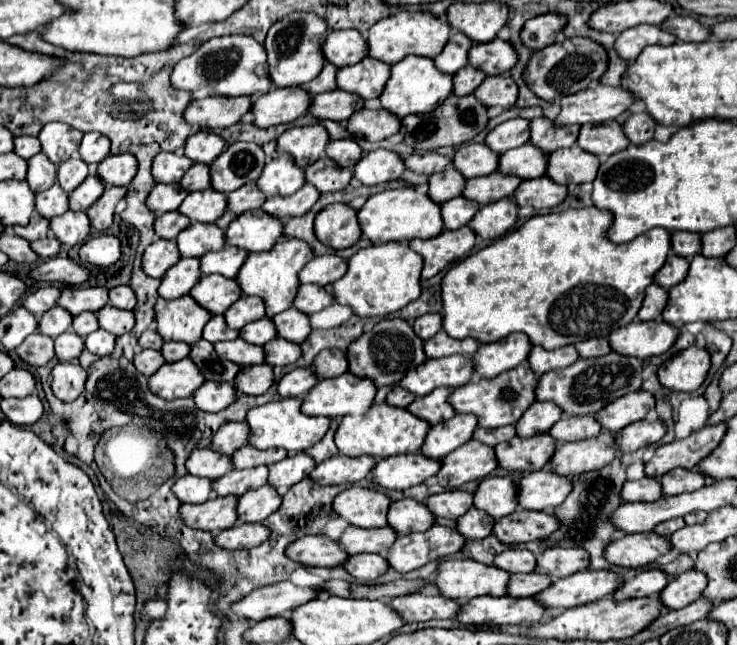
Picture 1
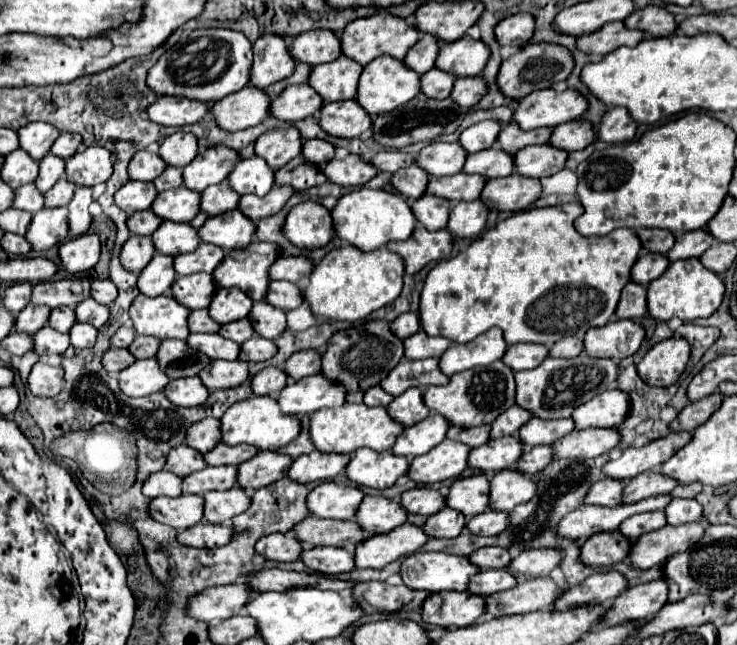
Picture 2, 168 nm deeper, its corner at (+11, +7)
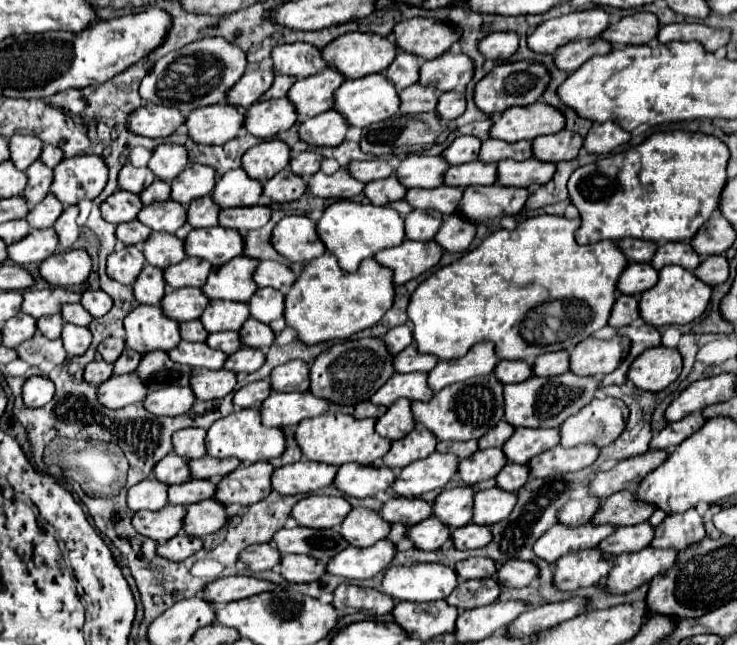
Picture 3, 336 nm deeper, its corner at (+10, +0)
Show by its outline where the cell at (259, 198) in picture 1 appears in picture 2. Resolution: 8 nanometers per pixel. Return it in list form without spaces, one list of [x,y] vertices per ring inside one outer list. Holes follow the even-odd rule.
[[[219,183],[219,185],[211,185],[209,189],[201,191],[201,211],[205,211],[209,217],[221,215],[225,211],[233,211],[237,207],[237,193],[233,193],[233,189],[229,189],[229,185]]]

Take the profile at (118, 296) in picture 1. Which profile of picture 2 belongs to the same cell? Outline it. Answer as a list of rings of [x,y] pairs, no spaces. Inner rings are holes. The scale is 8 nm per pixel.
[[[97,279],[91,283],[91,297],[101,305],[111,305],[117,297],[117,287],[109,279]]]

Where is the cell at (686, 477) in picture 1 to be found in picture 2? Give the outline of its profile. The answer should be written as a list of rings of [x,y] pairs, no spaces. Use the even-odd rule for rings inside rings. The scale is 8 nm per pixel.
[[[645,471],[627,481],[621,503],[637,503],[647,497],[667,495],[675,485],[677,485],[677,481],[673,481],[671,477],[661,477],[661,473],[657,473],[657,471]]]

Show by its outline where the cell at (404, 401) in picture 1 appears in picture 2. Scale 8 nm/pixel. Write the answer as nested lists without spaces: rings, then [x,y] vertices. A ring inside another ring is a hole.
[[[375,385],[375,387],[369,389],[369,391],[365,391],[365,395],[363,395],[363,403],[369,405],[369,407],[375,407],[375,405],[387,407],[391,401],[393,401],[393,397],[391,397],[389,393],[385,393],[379,385]]]

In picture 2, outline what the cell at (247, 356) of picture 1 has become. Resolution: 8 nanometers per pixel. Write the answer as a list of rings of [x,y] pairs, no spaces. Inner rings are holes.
[[[219,333],[215,335],[189,335],[187,337],[187,345],[203,355],[207,355],[209,359],[227,359],[227,361],[235,361],[237,353],[239,353],[239,345],[223,339]]]

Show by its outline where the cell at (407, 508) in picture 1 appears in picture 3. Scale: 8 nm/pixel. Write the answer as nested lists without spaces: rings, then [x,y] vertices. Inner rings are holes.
[[[354,508],[342,522],[342,536],[358,548],[368,548],[390,534],[390,524],[376,510]]]

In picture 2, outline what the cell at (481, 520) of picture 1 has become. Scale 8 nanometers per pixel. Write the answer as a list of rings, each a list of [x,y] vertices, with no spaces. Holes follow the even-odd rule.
[[[443,507],[437,513],[429,515],[421,529],[425,531],[427,537],[451,539],[451,537],[457,537],[463,527],[465,527],[465,517],[449,507]]]

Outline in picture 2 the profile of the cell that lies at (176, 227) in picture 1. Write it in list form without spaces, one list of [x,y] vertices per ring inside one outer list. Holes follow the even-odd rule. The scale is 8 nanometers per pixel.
[[[149,209],[141,211],[141,213],[133,213],[127,219],[129,233],[133,233],[133,235],[145,235],[145,237],[153,235],[155,229],[159,227],[159,223],[161,223],[161,219],[155,213],[149,213]]]

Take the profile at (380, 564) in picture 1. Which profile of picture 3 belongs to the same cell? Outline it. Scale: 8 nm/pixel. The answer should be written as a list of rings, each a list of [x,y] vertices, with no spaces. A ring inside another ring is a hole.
[[[282,556],[280,572],[288,582],[314,582],[326,574],[326,562],[312,556]]]

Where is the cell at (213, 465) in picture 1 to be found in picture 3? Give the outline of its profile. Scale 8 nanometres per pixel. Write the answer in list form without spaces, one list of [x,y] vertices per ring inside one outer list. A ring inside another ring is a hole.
[[[168,454],[164,460],[160,460],[154,466],[154,478],[168,484],[168,486],[188,482],[192,478],[190,468],[188,468],[188,460],[178,454]]]

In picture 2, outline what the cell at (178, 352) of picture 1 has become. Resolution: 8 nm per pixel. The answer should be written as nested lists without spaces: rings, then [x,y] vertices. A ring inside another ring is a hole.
[[[137,337],[131,345],[129,345],[129,353],[137,359],[149,359],[155,357],[157,353],[157,345],[161,341],[157,341],[155,337]]]

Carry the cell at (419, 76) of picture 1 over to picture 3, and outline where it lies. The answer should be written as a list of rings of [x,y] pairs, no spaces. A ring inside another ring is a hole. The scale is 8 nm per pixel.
[[[370,74],[362,80],[346,80],[336,92],[336,106],[350,126],[366,128],[374,122],[388,120],[398,112],[398,92],[386,80],[386,74]]]

